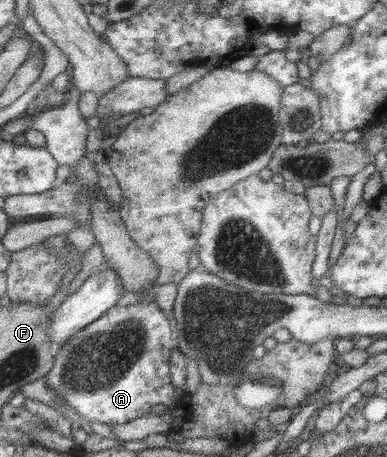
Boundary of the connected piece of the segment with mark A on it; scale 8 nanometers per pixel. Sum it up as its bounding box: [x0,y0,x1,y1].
[46,302,178,424]

